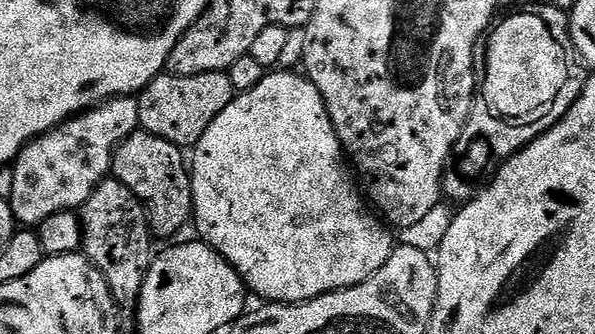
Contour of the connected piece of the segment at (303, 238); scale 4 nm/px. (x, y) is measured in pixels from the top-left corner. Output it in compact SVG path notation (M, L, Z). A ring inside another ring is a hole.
M288 69L273 70L265 74L264 79L254 89L239 92L232 103L226 105L226 109L222 109L222 113L210 123L210 129L202 133L202 137L191 152L192 213L194 227L196 223L196 231L200 234L197 236L208 246L213 247L239 273L240 280L244 282L245 288L251 294L253 291L258 298L268 299L264 301L272 305L299 305L307 303L310 299L317 299L320 295L330 295L334 291L357 287L358 284L377 275L386 265L386 261L392 256L394 242L392 243L391 235L393 232L370 210L361 188L358 183L356 188L356 183L352 180L353 172L350 167L348 172L347 166L349 167L346 162L346 152L341 147L340 138L337 137L334 125L330 121L330 113L326 109L322 93L318 93L318 89L303 74L293 73Z

